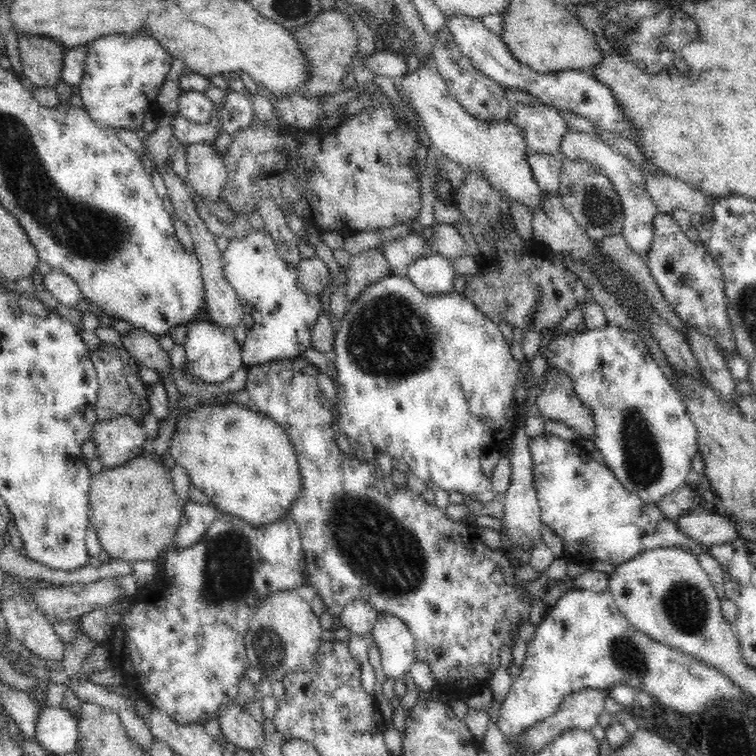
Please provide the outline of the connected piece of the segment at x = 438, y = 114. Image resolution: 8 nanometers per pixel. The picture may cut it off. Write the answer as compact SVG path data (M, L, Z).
M418 67L418 70L411 71L395 86L398 91L402 90L408 96L411 107L420 117L419 125L427 130L431 144L438 148L443 156L447 156L449 160L454 160L456 164L468 168L467 172L484 179L498 195L508 199L510 205L514 203L524 205L532 214L532 218L547 209L547 202L552 193L546 192L536 180L532 165L529 163L529 156L532 154L529 152L525 128L516 124L514 120L510 120L509 116L506 116L506 118L488 118L488 120L479 116L472 116L453 97L444 79L437 72L427 70L427 68Z

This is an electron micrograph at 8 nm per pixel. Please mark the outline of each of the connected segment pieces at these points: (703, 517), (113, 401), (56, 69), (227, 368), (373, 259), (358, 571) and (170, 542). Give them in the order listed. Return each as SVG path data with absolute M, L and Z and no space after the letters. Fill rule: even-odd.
M703 507L694 508L674 523L684 537L702 548L709 549L737 538L737 530L723 511L705 514Z
M107 343L102 344L102 348L98 348L98 352L92 353L91 357L97 367L99 382L98 406L96 406L98 421L112 420L119 415L127 415L141 421L143 415L149 411L149 403L146 396L147 384L142 381L135 358L125 348Z
M32 37L19 40L24 75L34 86L56 88L63 80L64 57L68 48L52 39Z
M196 321L191 325L184 345L187 356L184 364L197 382L204 383L206 386L209 384L224 384L226 380L232 378L234 372L240 370L240 366L244 366L241 347L236 342L232 332L217 326L213 322Z
M382 248L360 250L350 256L350 274L348 274L348 299L354 302L360 294L382 278L394 275L388 257Z
M298 357L293 361L282 359L249 367L245 388L250 396L250 406L253 410L283 426L290 437L291 443L294 445L303 476L303 493L296 501L291 512L298 524L302 547L304 547L303 559L306 566L307 584L315 586L319 591L325 602L327 612L331 613L332 616L341 614L350 598L363 596L368 599L371 606L379 613L395 614L408 625L414 637L416 658L432 669L438 682L444 682L444 684L450 682L452 686L455 684L458 688L466 690L466 688L476 686L478 682L489 681L494 670L500 666L500 647L503 643L511 645L509 640L517 636L517 623L528 620L531 608L530 595L518 588L517 583L520 581L514 577L512 563L507 558L505 550L491 548L487 543L478 542L478 534L472 536L472 527L466 525L464 521L452 521L447 517L445 510L438 508L436 505L428 504L421 494L412 491L408 486L398 489L392 483L390 474L384 474L377 464L361 463L353 456L342 454L334 441L333 433L335 430L332 424L332 406L330 406L319 382L316 380L316 367L314 365ZM284 372L290 372L292 376L282 378Z
M156 455L137 456L116 468L104 468L93 474L89 498L89 522L97 530L101 549L111 560L155 561L166 550L176 546L175 536L184 516L185 504L190 500L177 492L172 471L162 457Z

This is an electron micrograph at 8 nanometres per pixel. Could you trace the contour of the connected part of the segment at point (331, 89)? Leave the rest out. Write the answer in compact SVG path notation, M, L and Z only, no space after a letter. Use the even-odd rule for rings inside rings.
M332 8L319 14L310 24L293 31L299 40L301 47L307 52L312 61L312 76L305 88L307 96L323 96L327 93L340 93L343 90L342 80L350 72L352 62L356 62L356 54L360 48L360 34L356 28L356 22L338 8Z

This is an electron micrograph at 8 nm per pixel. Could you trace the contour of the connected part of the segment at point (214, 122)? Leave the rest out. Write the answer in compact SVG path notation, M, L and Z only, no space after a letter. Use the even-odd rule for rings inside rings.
M212 112L204 123L186 121L180 114L171 114L176 143L214 145L214 141L223 133L223 118L219 112Z

